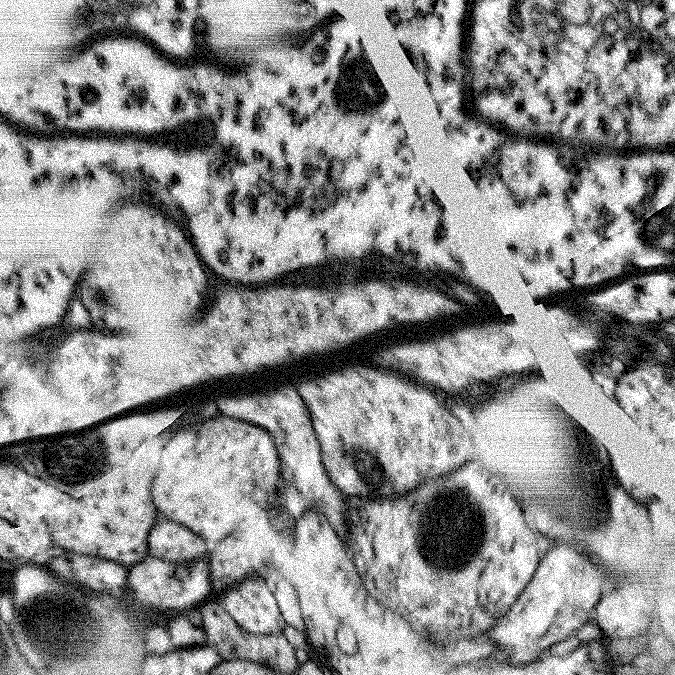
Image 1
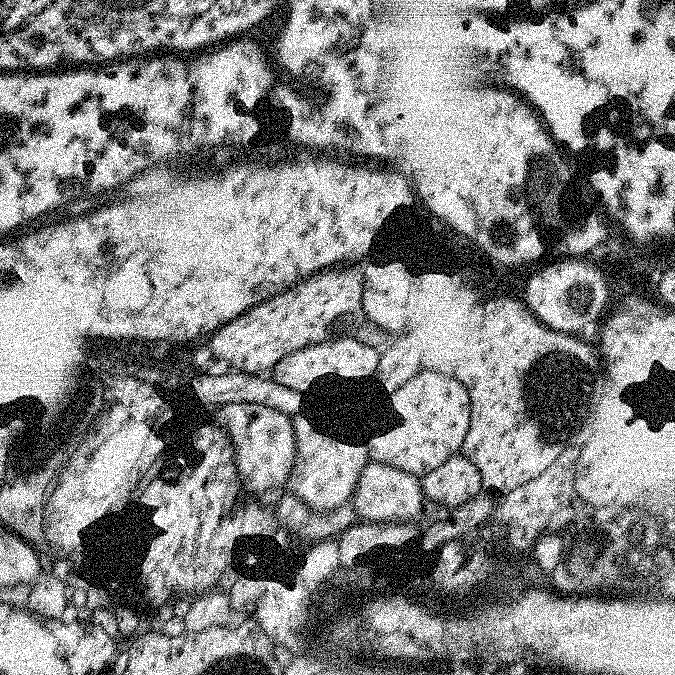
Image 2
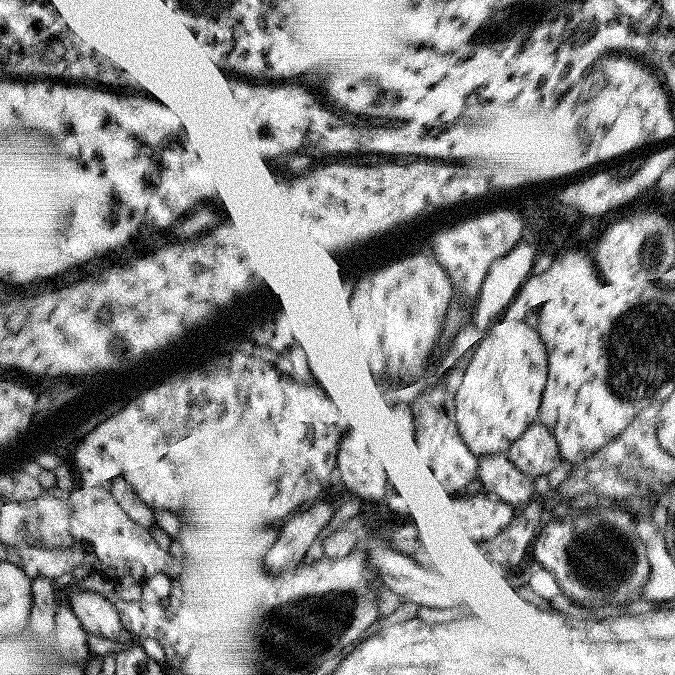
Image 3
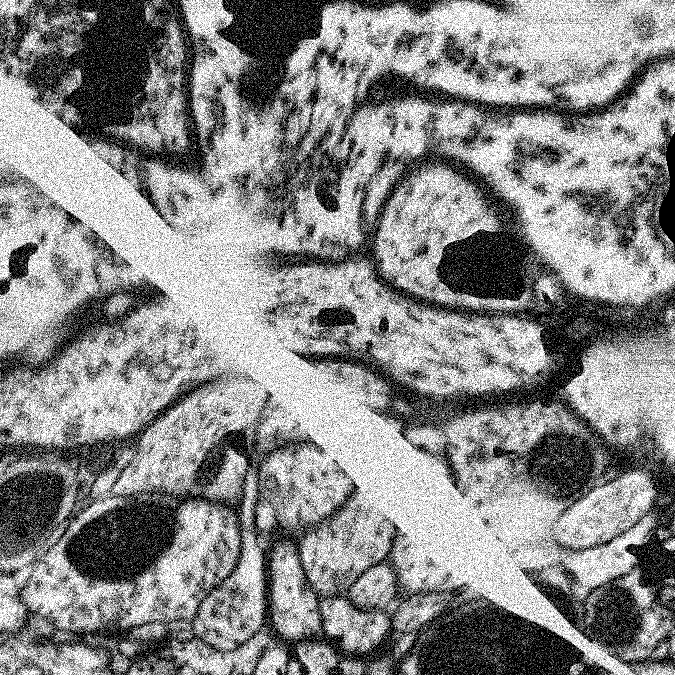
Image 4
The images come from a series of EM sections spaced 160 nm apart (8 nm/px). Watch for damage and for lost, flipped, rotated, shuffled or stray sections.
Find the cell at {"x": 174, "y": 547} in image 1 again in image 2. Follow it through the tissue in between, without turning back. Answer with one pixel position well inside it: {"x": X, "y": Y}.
{"x": 457, "y": 482}

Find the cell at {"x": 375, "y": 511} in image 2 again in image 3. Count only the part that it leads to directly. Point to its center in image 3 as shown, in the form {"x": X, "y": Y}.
{"x": 498, "y": 475}

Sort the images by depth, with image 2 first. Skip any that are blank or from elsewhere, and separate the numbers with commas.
2, 3, 4, 1

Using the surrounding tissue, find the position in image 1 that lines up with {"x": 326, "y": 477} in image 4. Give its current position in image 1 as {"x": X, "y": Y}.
{"x": 223, "y": 444}

